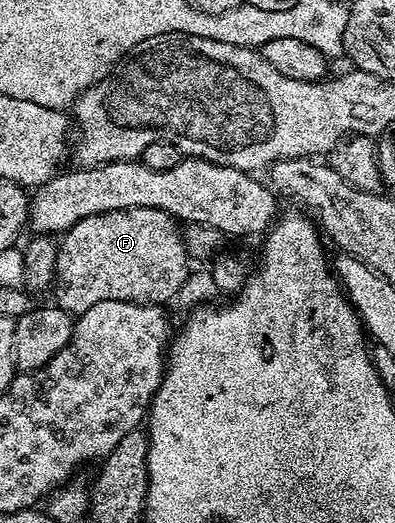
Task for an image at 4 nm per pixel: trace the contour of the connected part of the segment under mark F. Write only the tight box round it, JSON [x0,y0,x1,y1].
[58,207,188,315]

